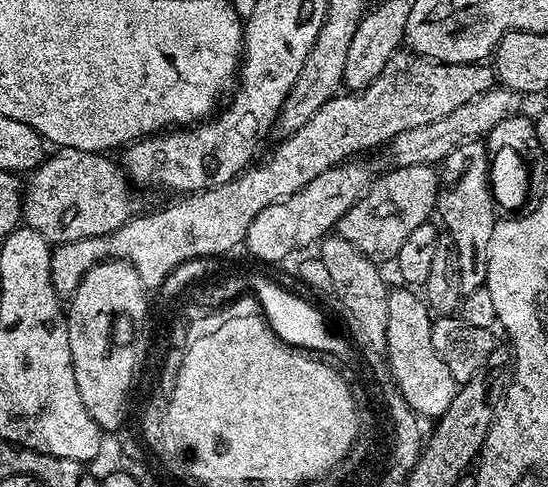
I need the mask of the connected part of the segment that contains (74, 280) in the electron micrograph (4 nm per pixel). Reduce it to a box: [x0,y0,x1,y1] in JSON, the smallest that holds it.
[50,50,496,298]

